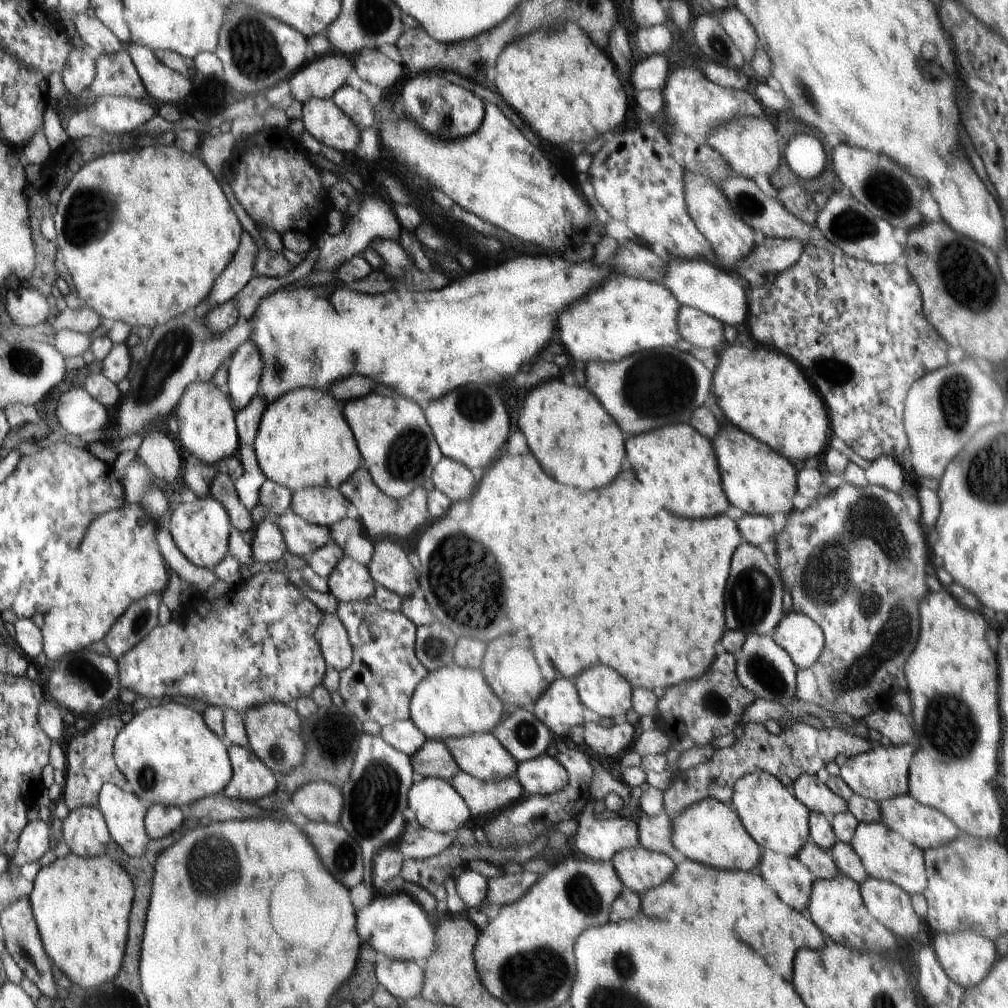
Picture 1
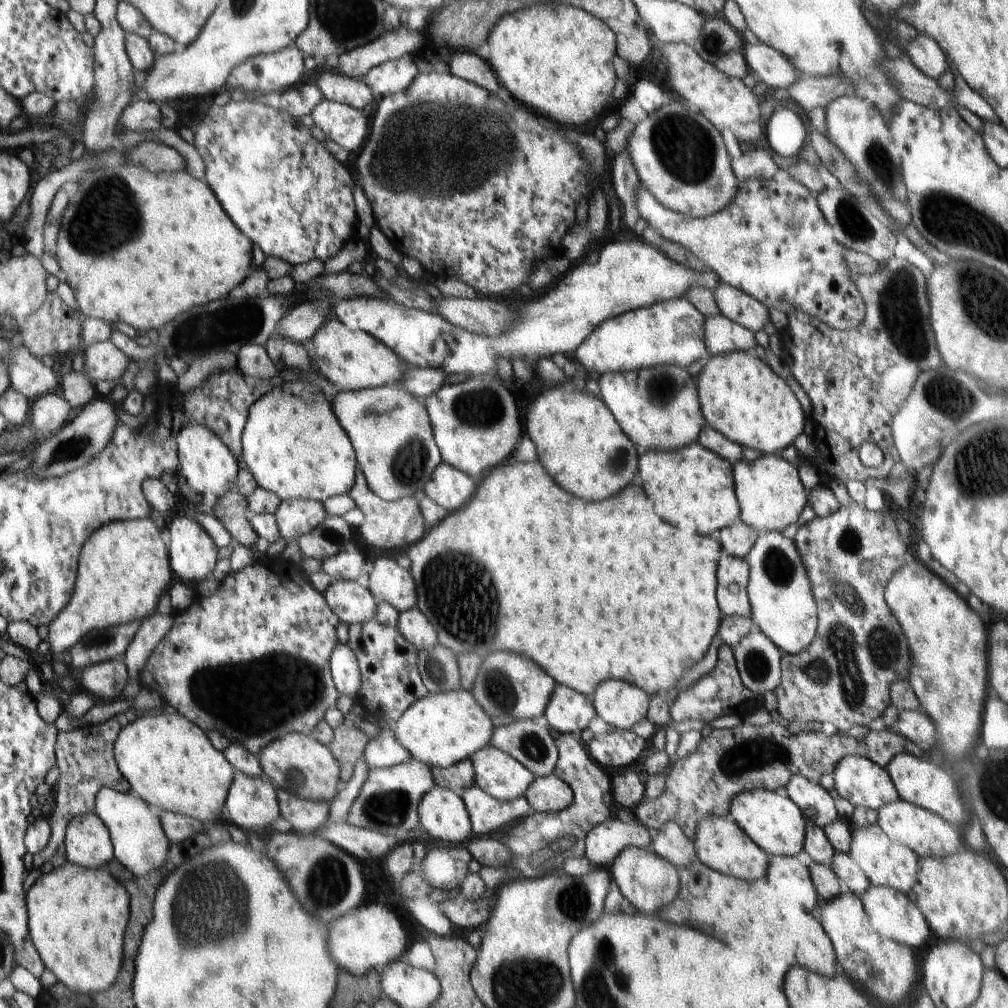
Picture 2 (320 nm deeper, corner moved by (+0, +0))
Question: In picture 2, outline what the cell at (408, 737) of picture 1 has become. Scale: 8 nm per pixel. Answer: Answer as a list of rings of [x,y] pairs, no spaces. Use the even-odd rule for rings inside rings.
[[[380,730],[373,739],[370,739],[363,758],[369,772],[381,768],[392,768],[412,759],[408,750],[398,742],[392,730],[390,732]]]

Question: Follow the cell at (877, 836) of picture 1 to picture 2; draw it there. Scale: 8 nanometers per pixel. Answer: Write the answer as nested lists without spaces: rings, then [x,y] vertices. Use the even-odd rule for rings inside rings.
[[[878,824],[857,827],[852,833],[849,857],[856,861],[866,878],[874,886],[895,888],[905,895],[916,884],[919,856],[910,848],[890,840]]]

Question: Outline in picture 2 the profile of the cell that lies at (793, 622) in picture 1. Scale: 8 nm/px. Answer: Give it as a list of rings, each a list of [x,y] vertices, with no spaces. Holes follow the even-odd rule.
[[[760,529],[750,550],[745,559],[749,564],[747,593],[751,620],[782,653],[795,655],[806,650],[817,631],[817,606],[794,541],[782,533]]]

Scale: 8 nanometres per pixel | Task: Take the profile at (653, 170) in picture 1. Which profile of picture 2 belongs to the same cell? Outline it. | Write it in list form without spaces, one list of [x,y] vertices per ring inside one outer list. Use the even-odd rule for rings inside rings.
[[[778,170],[771,179],[749,178],[738,183],[734,198],[721,211],[706,218],[692,218],[667,209],[642,184],[636,209],[662,240],[687,248],[719,276],[720,282],[753,296],[768,310],[776,308],[784,314],[801,310],[834,330],[856,328],[864,320],[865,302],[855,285],[856,276],[844,260],[845,248],[834,238],[829,222],[818,206],[818,195],[818,191],[802,186],[786,170]]]

